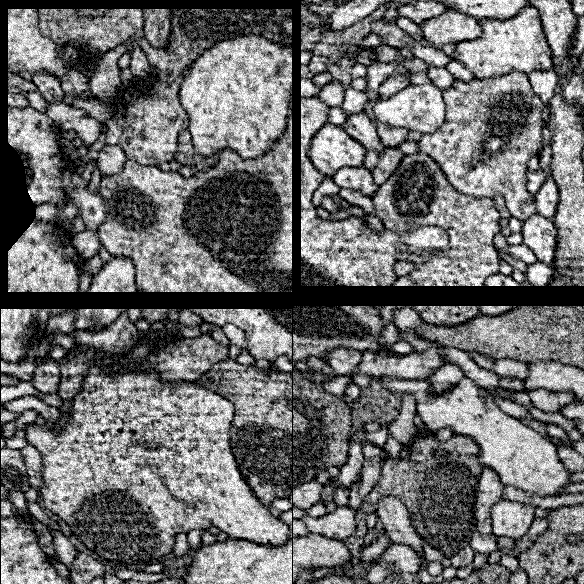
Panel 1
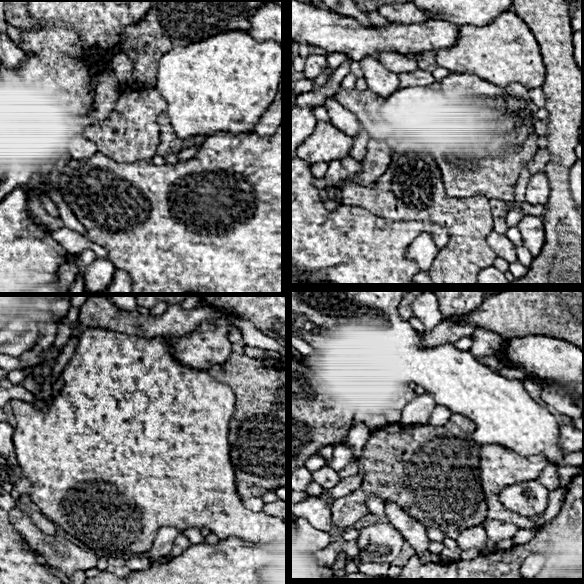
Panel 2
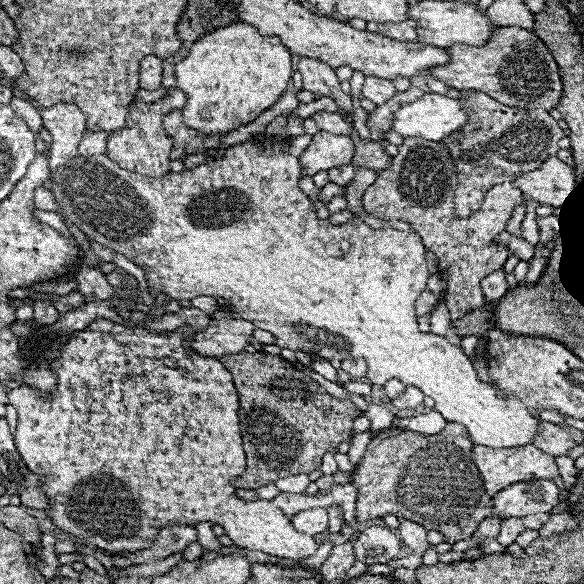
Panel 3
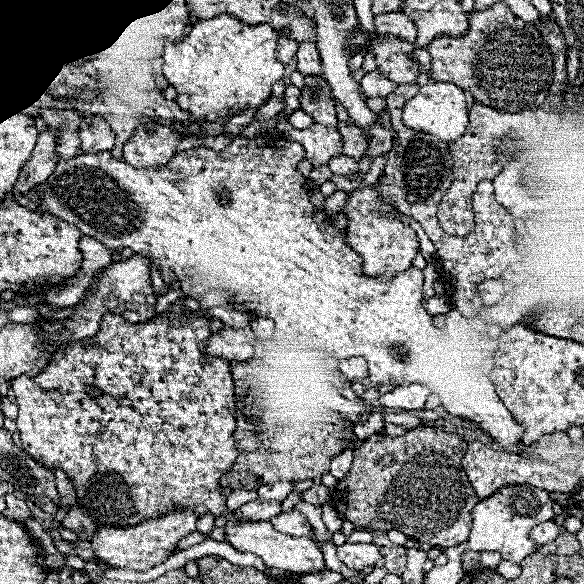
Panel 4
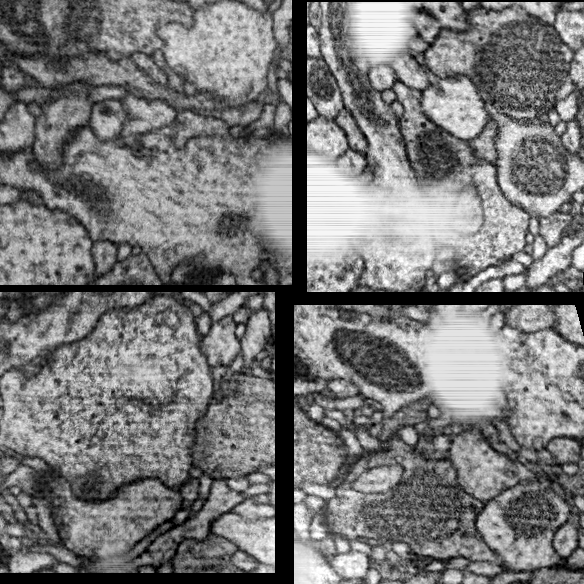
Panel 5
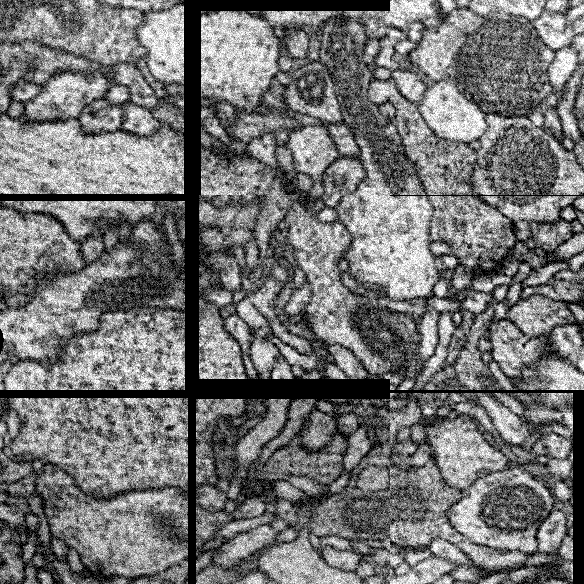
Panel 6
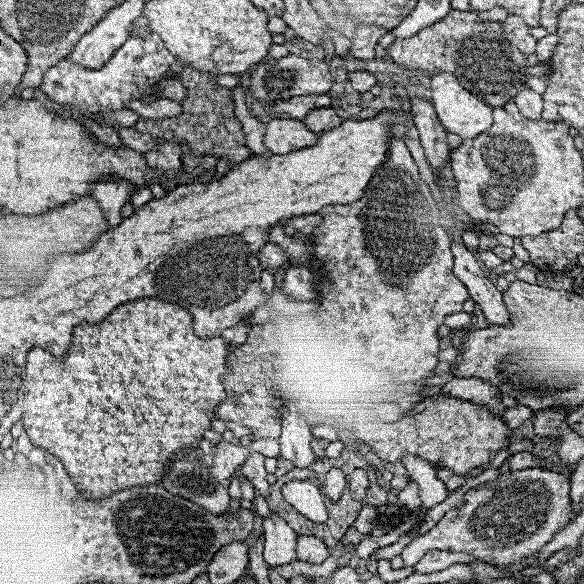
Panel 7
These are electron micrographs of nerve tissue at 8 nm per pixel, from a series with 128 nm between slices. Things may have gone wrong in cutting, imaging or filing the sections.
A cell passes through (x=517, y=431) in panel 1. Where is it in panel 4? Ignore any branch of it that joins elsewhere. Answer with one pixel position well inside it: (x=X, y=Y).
(x=240, y=220)

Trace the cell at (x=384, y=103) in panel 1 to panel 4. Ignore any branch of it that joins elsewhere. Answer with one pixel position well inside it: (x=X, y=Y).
(x=440, y=109)

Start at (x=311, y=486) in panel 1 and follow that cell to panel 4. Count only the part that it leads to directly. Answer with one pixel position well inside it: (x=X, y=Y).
(x=281, y=490)

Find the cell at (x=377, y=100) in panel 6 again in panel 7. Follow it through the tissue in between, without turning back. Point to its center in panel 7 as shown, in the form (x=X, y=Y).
(x=363, y=83)

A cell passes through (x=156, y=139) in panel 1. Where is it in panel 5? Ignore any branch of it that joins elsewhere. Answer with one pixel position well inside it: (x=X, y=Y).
(x=190, y=125)

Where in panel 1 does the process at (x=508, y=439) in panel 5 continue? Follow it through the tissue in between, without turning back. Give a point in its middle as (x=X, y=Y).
(x=575, y=463)

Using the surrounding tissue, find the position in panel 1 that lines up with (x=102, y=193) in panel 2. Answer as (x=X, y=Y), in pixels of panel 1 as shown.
(x=123, y=197)

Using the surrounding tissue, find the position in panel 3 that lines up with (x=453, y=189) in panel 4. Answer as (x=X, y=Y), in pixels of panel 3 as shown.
(x=462, y=185)

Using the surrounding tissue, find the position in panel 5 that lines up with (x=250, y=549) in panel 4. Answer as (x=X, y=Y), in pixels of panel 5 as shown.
(x=225, y=532)

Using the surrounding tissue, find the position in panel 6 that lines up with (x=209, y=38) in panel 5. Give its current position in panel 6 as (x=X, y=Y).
(x=205, y=54)

